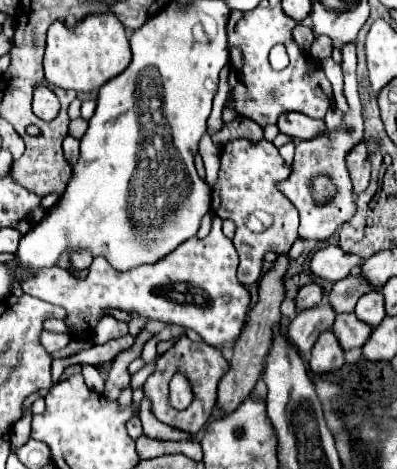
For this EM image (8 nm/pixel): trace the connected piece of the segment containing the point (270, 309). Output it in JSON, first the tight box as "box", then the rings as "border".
{"box":[217,254,289,412],"border":[[[277,254],[277,260],[273,264],[273,268],[269,272],[263,274],[263,278],[259,280],[259,300],[257,304],[251,308],[251,312],[247,314],[245,326],[235,342],[235,354],[229,362],[229,372],[221,378],[219,382],[219,396],[217,396],[217,404],[225,410],[225,412],[233,412],[255,388],[255,382],[261,378],[261,366],[265,362],[265,356],[269,352],[271,346],[271,336],[273,336],[273,328],[279,326],[279,304],[285,298],[285,286],[283,286],[283,278],[285,272],[289,268],[289,256],[287,254]]]}

